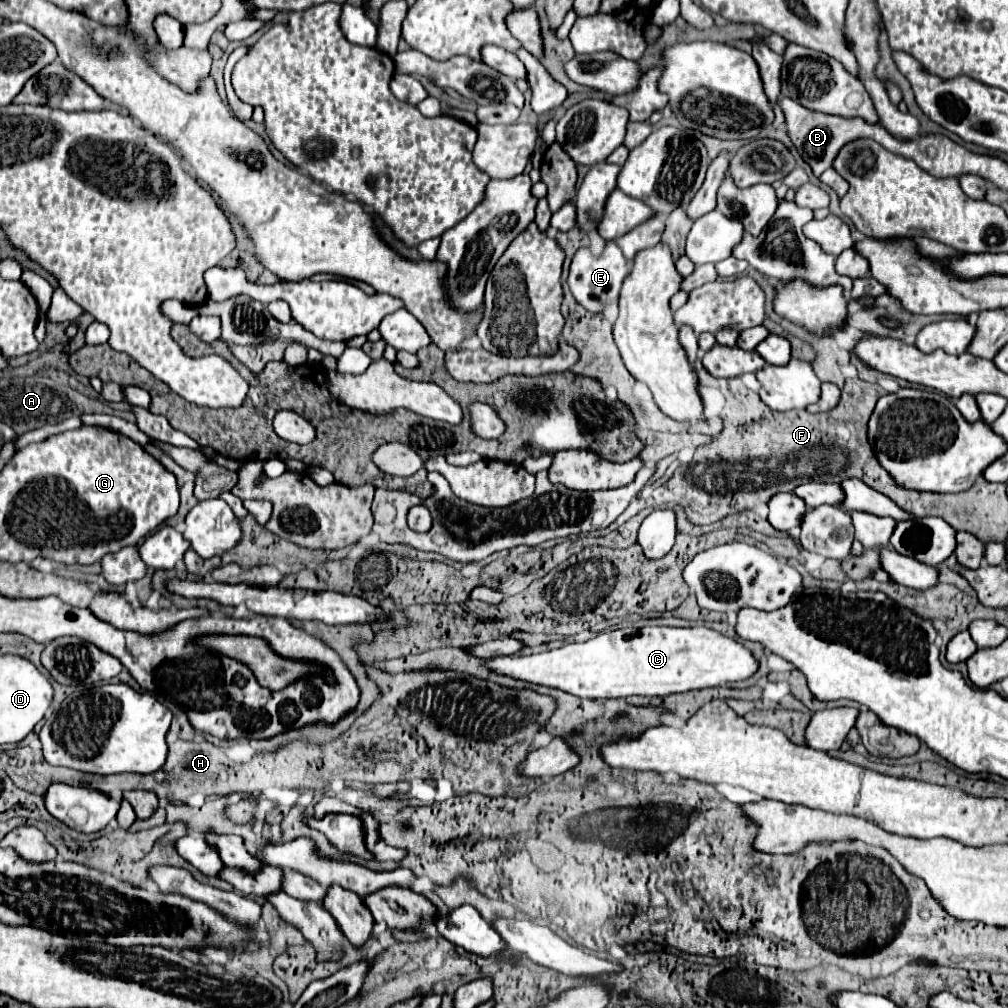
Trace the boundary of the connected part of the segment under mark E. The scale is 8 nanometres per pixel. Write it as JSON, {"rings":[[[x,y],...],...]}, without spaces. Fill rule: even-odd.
{"rings":[[[607,241],[607,247],[601,253],[601,257],[595,257],[589,249],[579,249],[575,253],[573,263],[571,263],[571,271],[569,271],[569,289],[575,297],[575,301],[579,305],[583,305],[587,311],[603,313],[609,305],[617,303],[621,283],[627,275],[629,275],[627,259],[623,257],[621,249],[613,241]]]}

